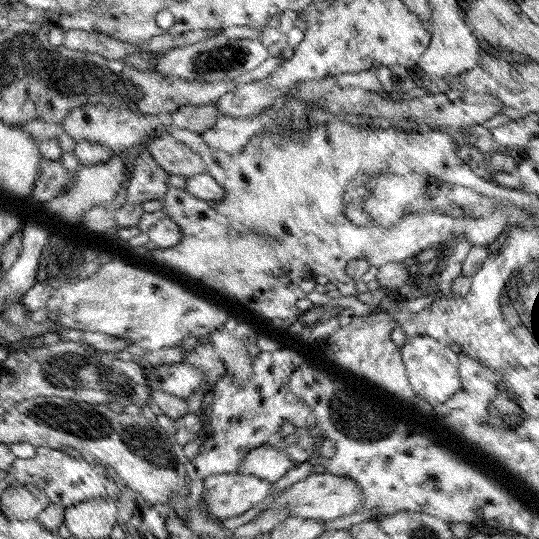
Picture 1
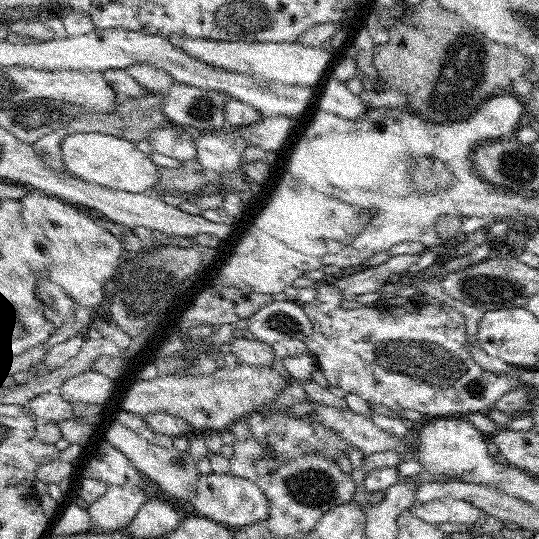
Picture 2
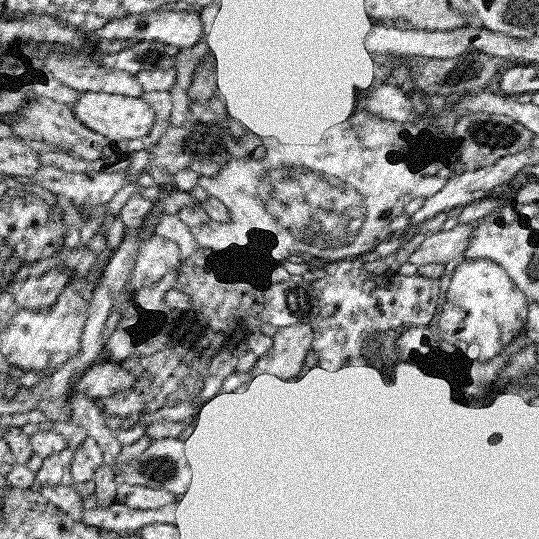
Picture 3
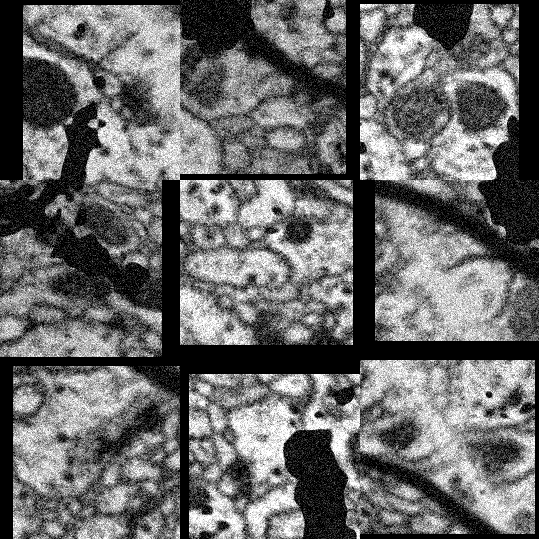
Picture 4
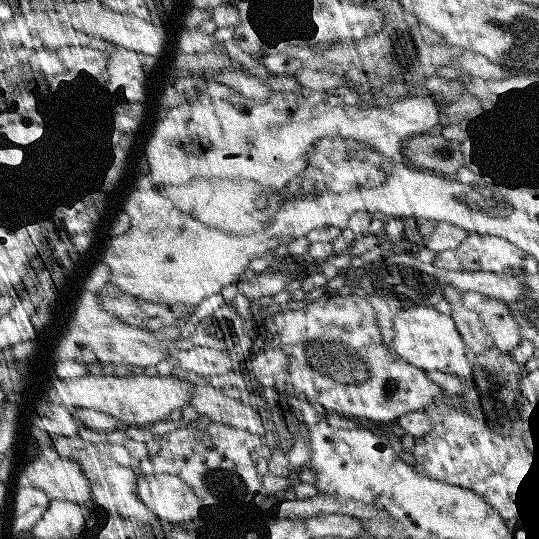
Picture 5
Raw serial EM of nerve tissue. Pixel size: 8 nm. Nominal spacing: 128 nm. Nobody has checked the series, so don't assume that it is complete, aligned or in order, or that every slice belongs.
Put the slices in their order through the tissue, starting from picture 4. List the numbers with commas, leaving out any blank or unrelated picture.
4, 1, 5, 2, 3

